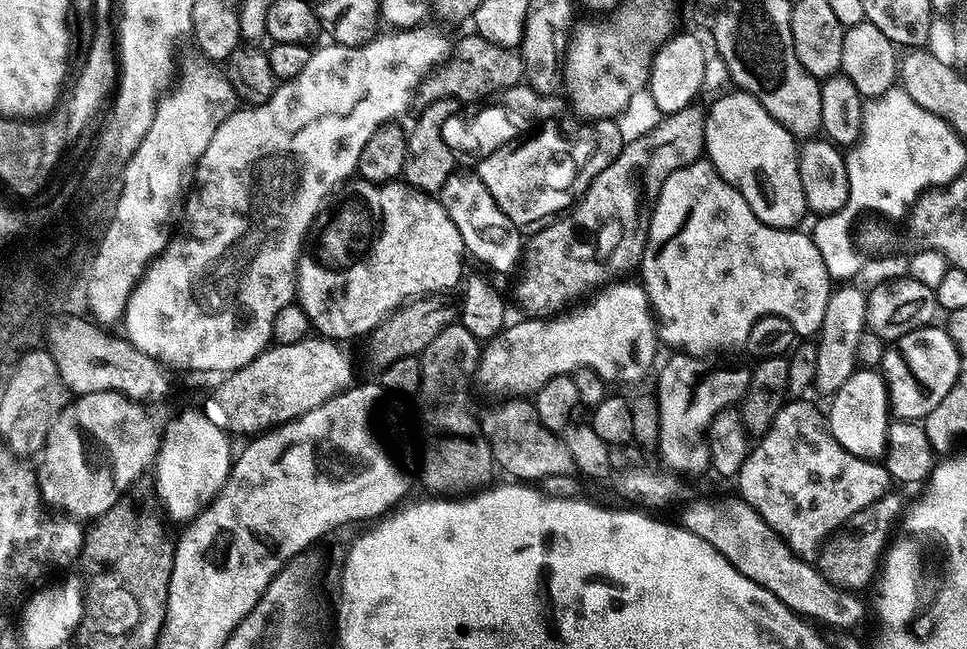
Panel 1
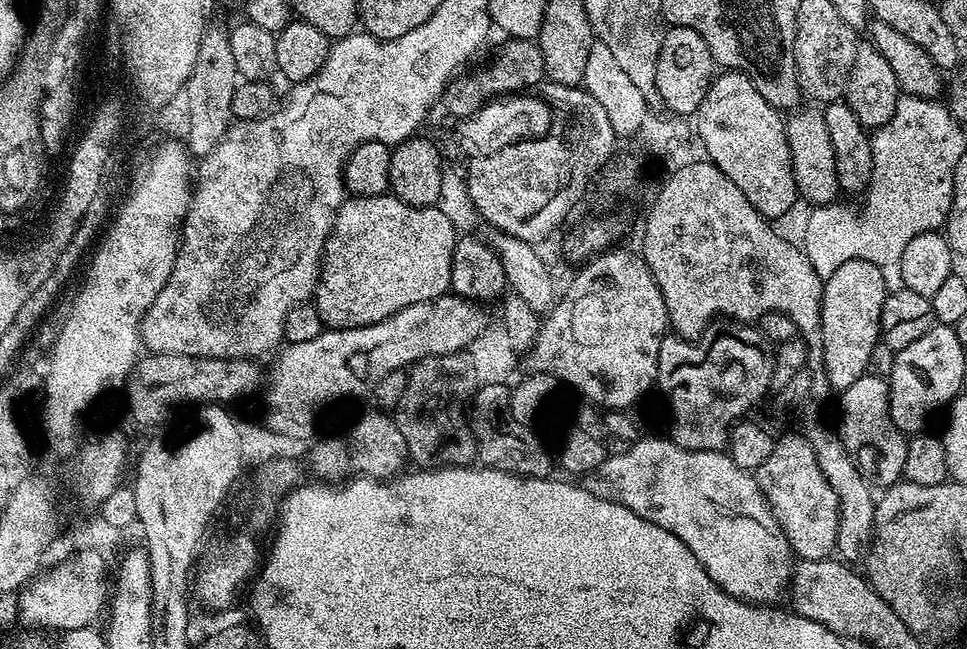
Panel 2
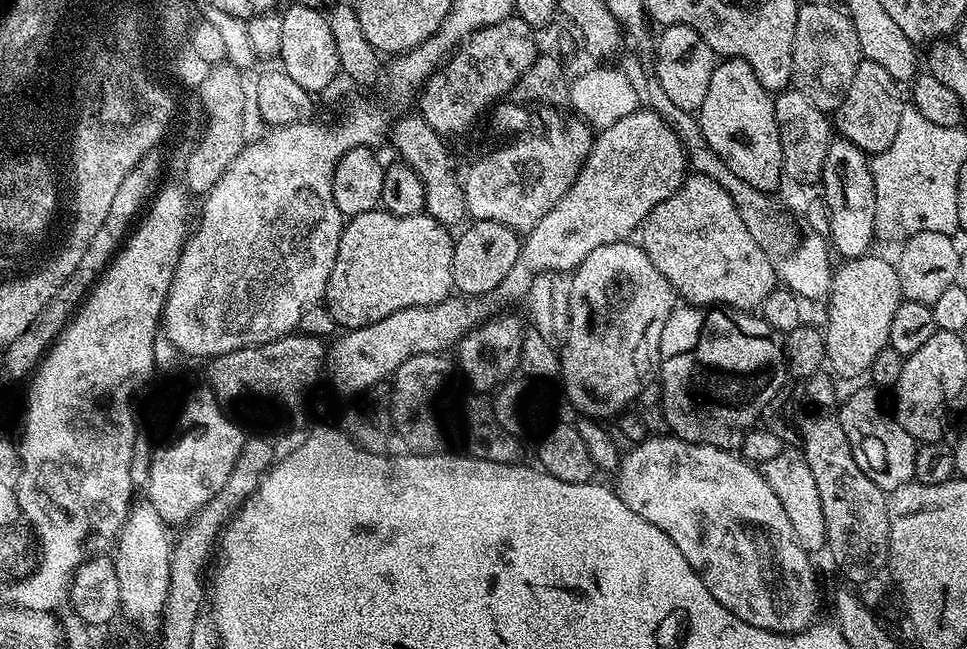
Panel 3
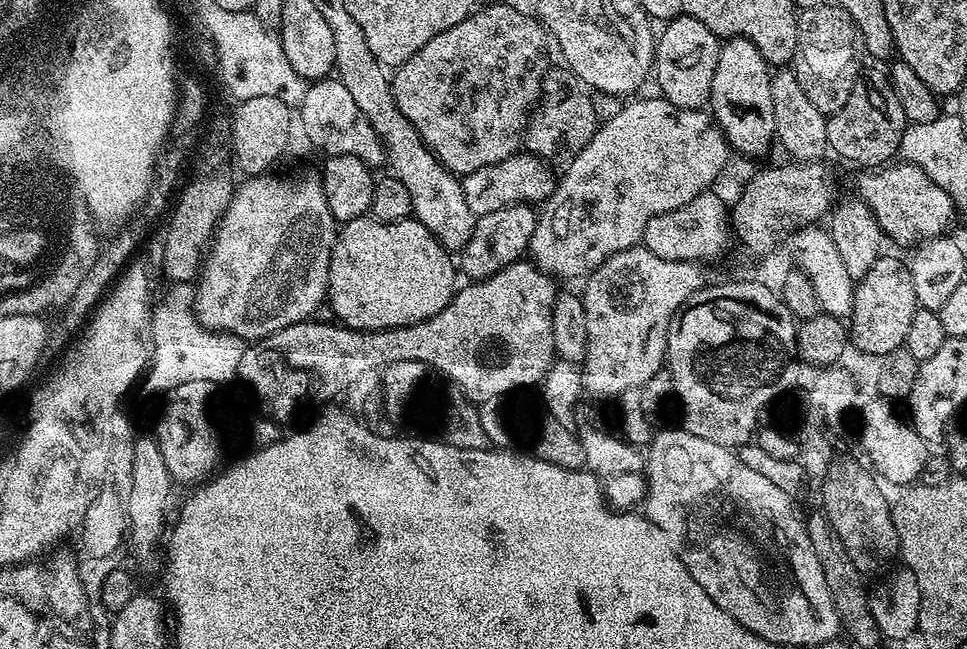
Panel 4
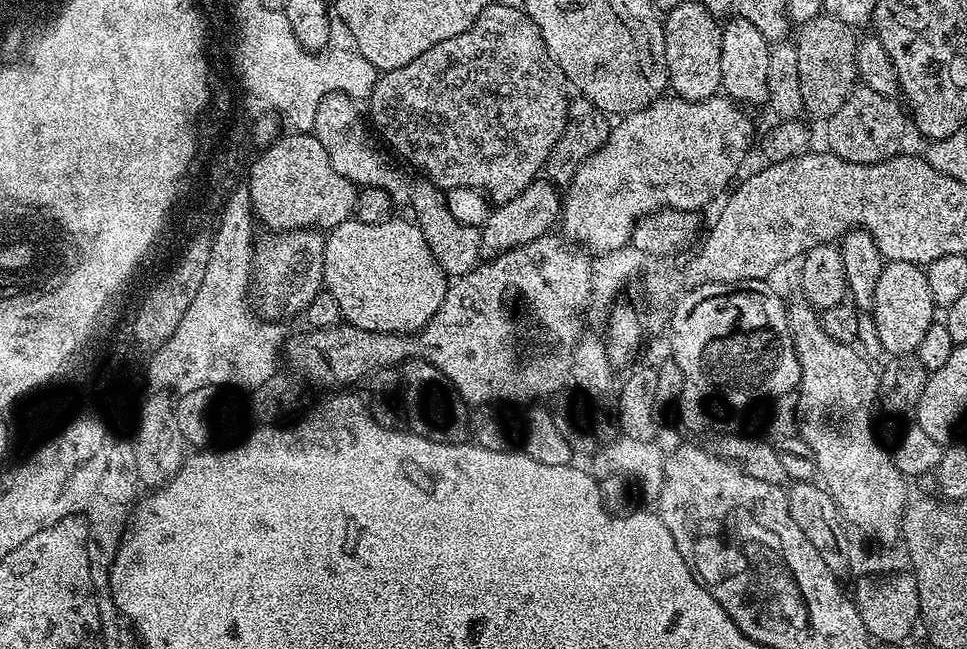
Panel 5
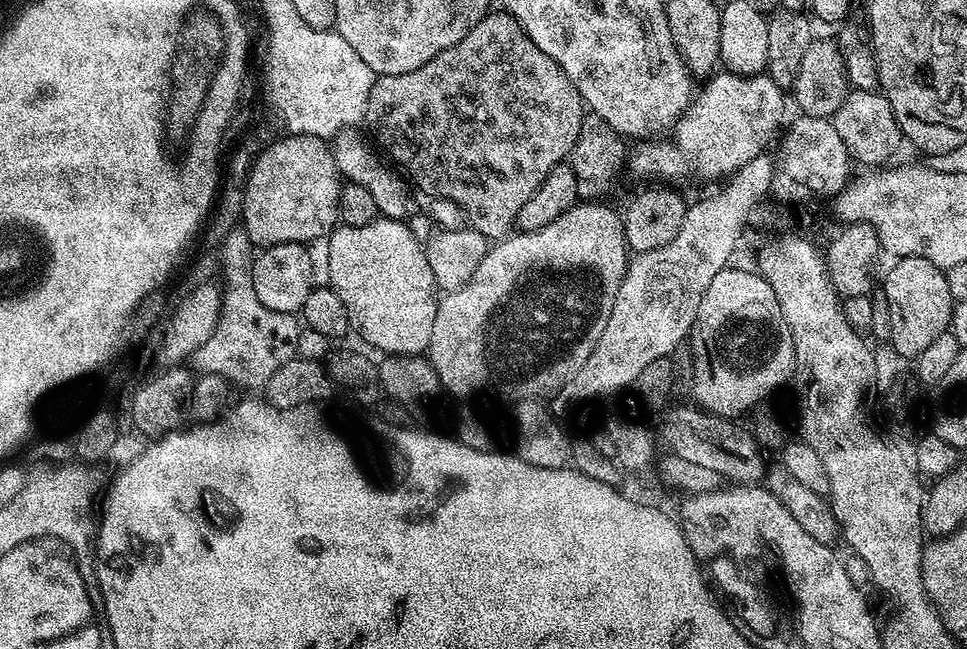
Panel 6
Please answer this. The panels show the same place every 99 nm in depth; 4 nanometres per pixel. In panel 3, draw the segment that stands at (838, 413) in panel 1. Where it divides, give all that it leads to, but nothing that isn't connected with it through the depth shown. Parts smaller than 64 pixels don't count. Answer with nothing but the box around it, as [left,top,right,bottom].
[839,387,918,494]

